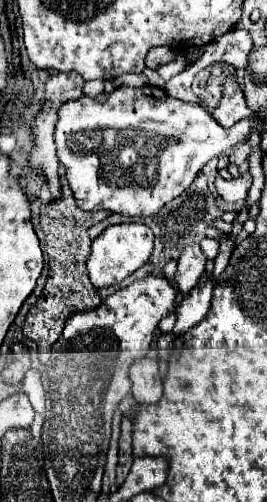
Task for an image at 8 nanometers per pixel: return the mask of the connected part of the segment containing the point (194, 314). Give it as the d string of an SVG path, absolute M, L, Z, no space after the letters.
M209 276L205 284L199 284L189 294L185 294L181 306L177 308L177 324L173 328L175 336L181 336L183 332L197 326L205 318L205 314L209 312L213 288L215 288L215 280L213 276Z

